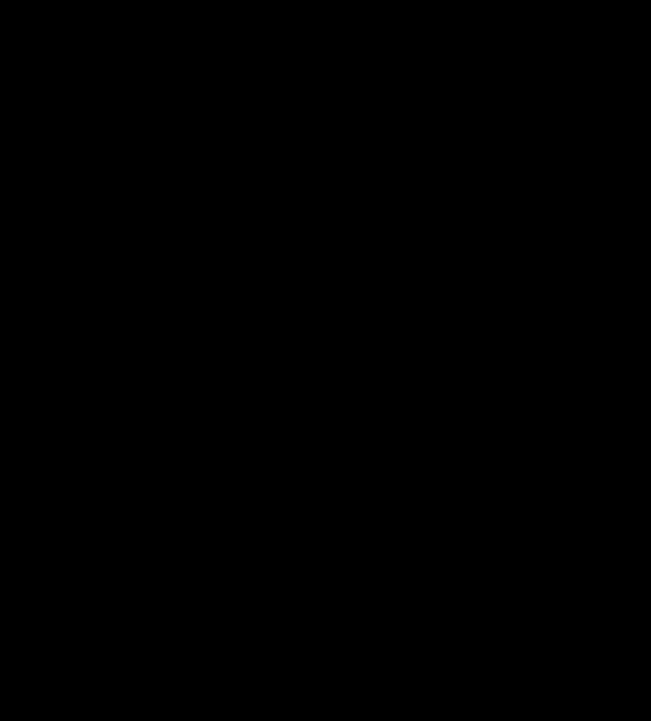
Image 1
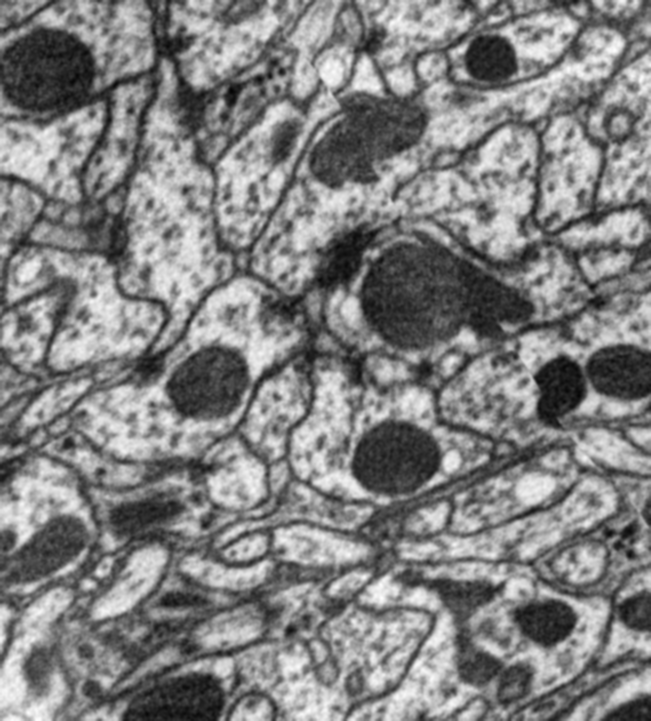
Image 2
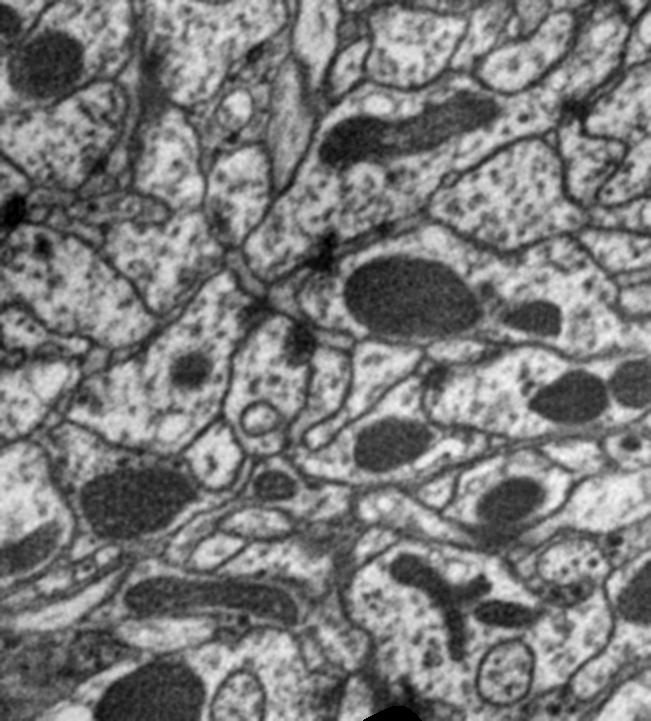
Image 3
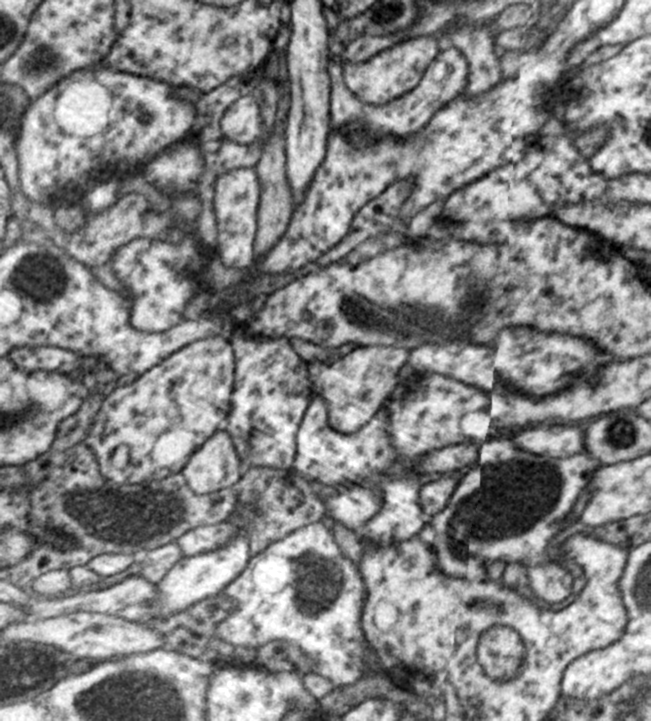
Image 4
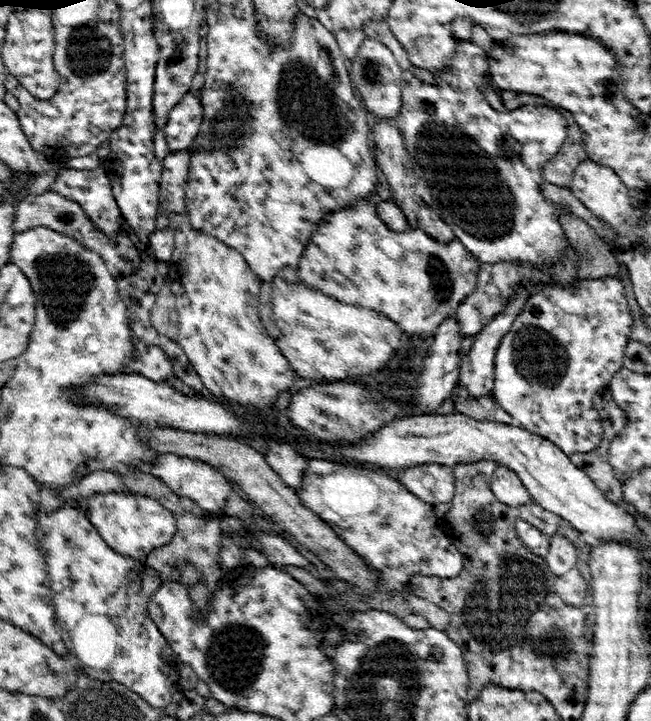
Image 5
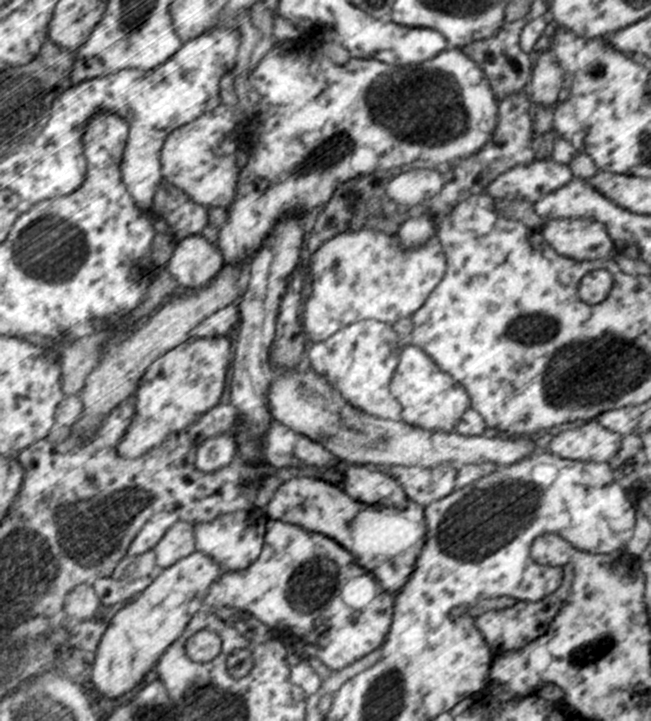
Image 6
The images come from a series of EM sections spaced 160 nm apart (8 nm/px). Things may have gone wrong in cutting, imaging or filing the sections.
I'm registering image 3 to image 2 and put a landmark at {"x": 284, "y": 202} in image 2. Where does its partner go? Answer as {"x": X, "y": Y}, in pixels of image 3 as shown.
{"x": 276, "y": 202}

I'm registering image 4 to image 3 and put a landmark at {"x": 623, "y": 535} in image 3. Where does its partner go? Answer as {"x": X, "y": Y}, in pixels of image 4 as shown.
{"x": 627, "y": 527}

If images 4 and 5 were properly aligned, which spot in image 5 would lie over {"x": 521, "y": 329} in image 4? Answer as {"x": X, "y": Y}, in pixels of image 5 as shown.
{"x": 276, "y": 166}

